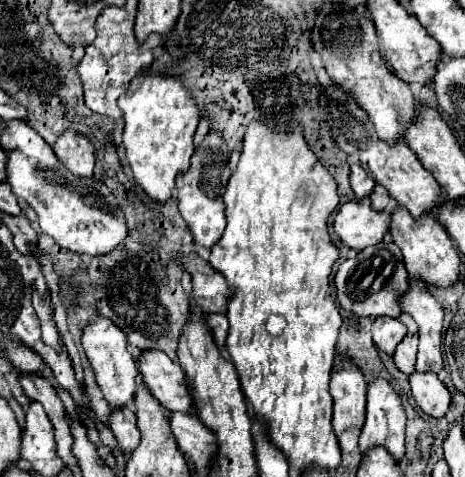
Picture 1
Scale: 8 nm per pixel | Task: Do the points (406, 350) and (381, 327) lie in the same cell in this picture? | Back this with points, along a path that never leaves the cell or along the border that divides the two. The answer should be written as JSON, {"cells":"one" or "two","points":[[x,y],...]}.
{"cells":"two","points":[[392,355],[395,352],[396,346],[407,334],[406,325],[402,324],[397,318]]}

